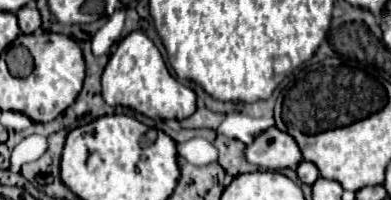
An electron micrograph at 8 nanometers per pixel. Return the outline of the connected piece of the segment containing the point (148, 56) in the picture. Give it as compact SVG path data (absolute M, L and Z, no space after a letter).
M143 31L129 33L109 57L103 71L103 99L109 105L125 105L147 117L157 119L187 119L195 113L195 91L181 85L167 69L159 49Z

